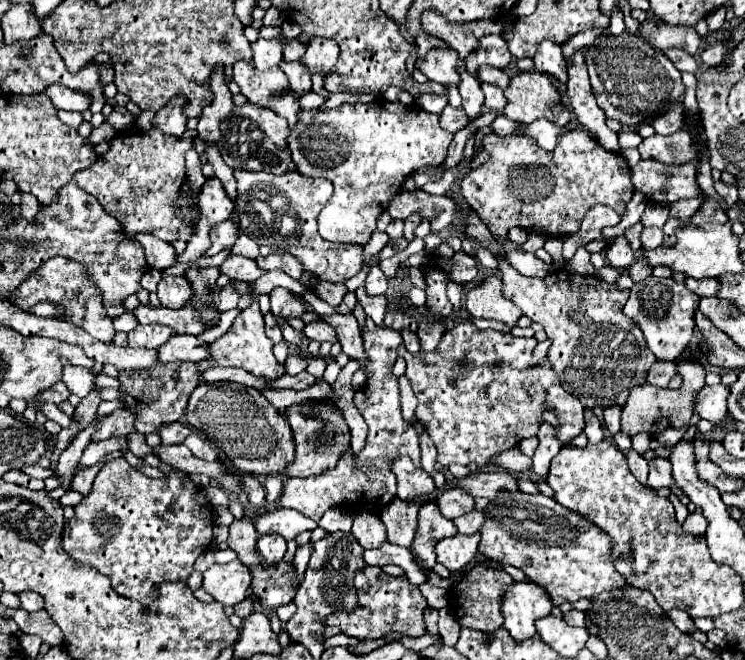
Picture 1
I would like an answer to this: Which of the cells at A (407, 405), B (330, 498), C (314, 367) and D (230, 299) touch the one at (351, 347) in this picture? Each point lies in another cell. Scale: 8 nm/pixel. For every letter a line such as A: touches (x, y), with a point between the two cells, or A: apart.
A: apart
B: touches (366, 353)
C: apart
D: apart

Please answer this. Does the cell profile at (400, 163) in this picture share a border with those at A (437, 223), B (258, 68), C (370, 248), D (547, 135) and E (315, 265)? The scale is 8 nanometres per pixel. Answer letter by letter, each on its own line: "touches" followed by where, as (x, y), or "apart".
A: touches (392, 197)
B: touches (298, 119)
C: touches (370, 237)
D: apart
E: touches (322, 208)

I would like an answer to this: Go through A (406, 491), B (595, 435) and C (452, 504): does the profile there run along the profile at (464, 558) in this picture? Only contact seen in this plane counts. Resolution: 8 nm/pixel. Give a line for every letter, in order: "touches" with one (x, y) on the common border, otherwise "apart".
A: apart
B: apart
C: apart

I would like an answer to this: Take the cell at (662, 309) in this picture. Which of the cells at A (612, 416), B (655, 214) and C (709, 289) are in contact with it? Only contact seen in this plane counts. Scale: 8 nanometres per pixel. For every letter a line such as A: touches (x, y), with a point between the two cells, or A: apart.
A: apart
B: apart
C: touches (690, 290)

